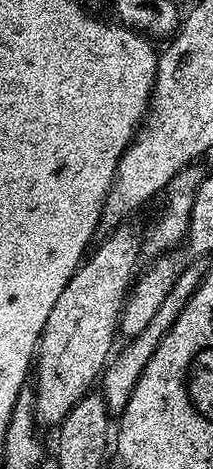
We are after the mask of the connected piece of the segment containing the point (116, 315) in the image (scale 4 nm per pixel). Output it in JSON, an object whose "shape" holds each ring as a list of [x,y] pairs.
{"shape":[[[126,222],[115,231],[104,237],[105,241],[97,248],[97,253],[90,255],[78,268],[76,274],[63,286],[63,294],[59,294],[55,306],[51,306],[51,314],[47,314],[47,322],[41,331],[41,342],[35,353],[35,378],[31,395],[33,397],[33,415],[38,425],[53,424],[60,426],[71,414],[71,410],[85,396],[90,395],[89,388],[98,383],[106,365],[111,360],[114,336],[119,330],[121,310],[125,306],[125,298],[135,276],[135,264],[142,245],[142,237],[132,228],[132,223]]]}

